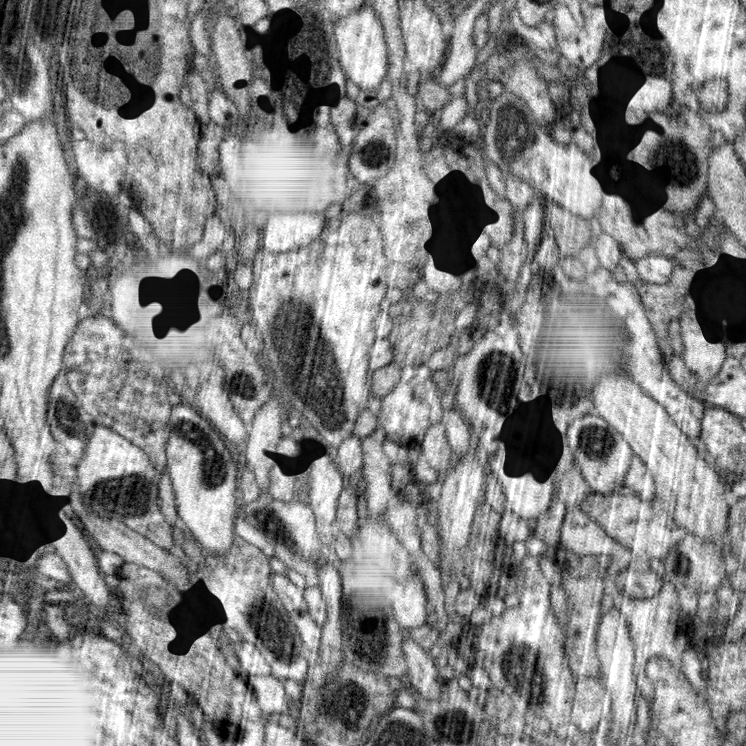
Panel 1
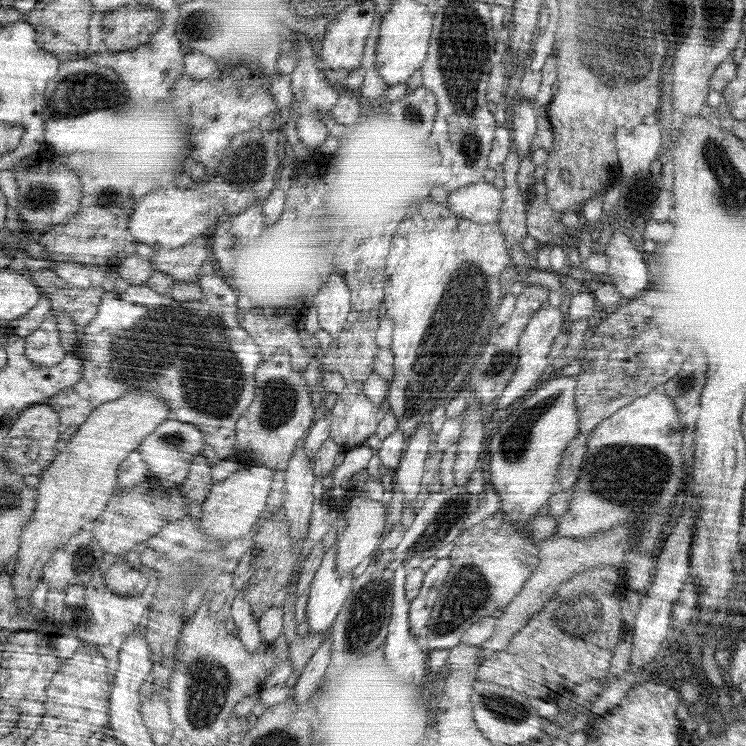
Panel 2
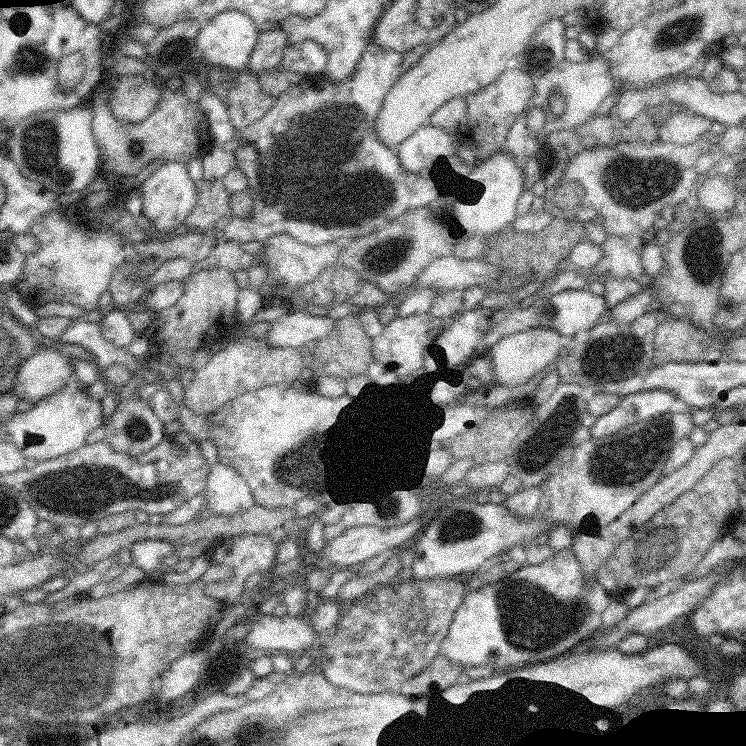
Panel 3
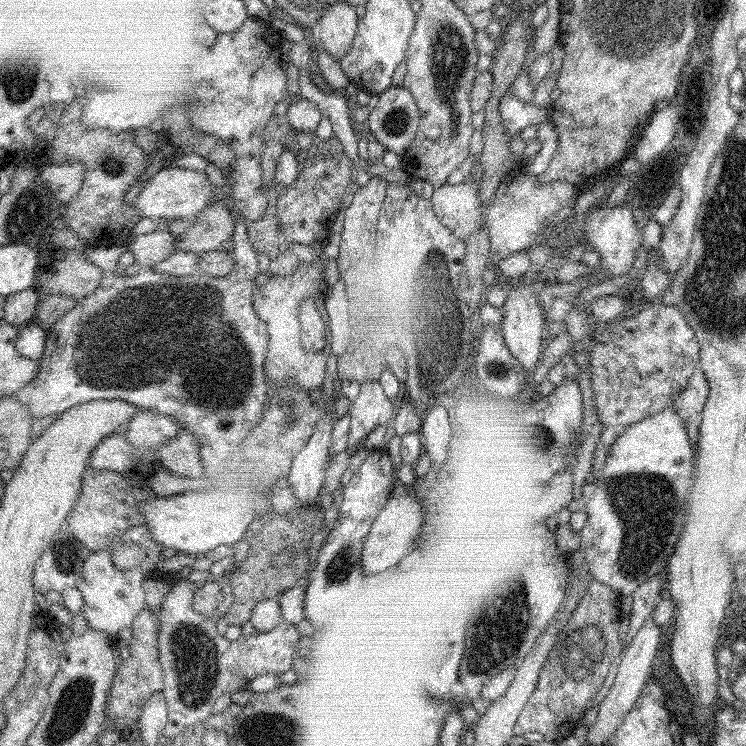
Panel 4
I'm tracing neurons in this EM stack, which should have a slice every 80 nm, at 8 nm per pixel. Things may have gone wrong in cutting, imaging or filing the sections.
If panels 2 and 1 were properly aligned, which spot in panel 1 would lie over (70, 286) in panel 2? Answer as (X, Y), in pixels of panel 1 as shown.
(662, 282)

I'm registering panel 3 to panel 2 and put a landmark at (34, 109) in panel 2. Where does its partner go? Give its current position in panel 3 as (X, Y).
(47, 96)

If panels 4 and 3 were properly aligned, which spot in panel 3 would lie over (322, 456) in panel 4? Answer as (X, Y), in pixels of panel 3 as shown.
(429, 287)

